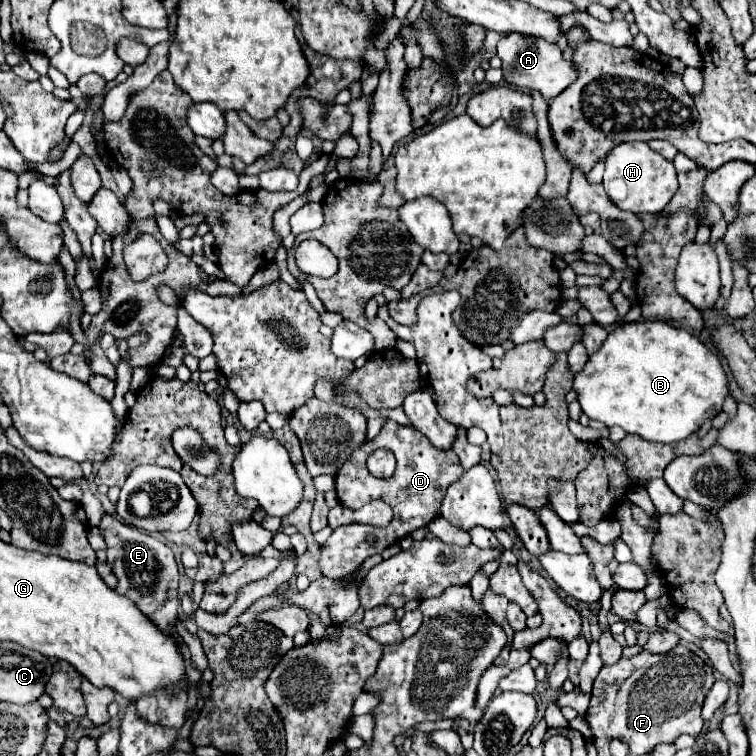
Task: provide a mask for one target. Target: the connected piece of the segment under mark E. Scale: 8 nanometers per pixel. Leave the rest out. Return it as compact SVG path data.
M105 513L99 523L99 531L107 543L107 563L113 567L113 575L117 577L115 591L119 595L129 597L135 607L149 617L149 621L165 635L173 635L173 627L177 625L177 609L179 609L179 569L173 557L173 551L159 539L143 533L137 527L125 525L113 515Z

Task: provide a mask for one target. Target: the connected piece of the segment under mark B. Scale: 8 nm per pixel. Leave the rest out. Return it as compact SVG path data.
M637 321L617 325L603 345L589 355L585 367L573 375L573 391L589 419L597 419L607 427L621 427L643 439L659 443L675 443L697 431L705 419L721 411L727 391L727 373L719 359L689 331L673 327L667 321Z

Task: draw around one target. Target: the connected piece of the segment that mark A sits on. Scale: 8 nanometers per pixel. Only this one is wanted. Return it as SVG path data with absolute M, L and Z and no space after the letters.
M507 33L497 43L497 55L503 61L503 79L509 85L539 91L547 99L553 99L557 93L561 93L561 89L565 89L577 79L573 63L563 61L561 49L537 37L521 37L519 33Z

